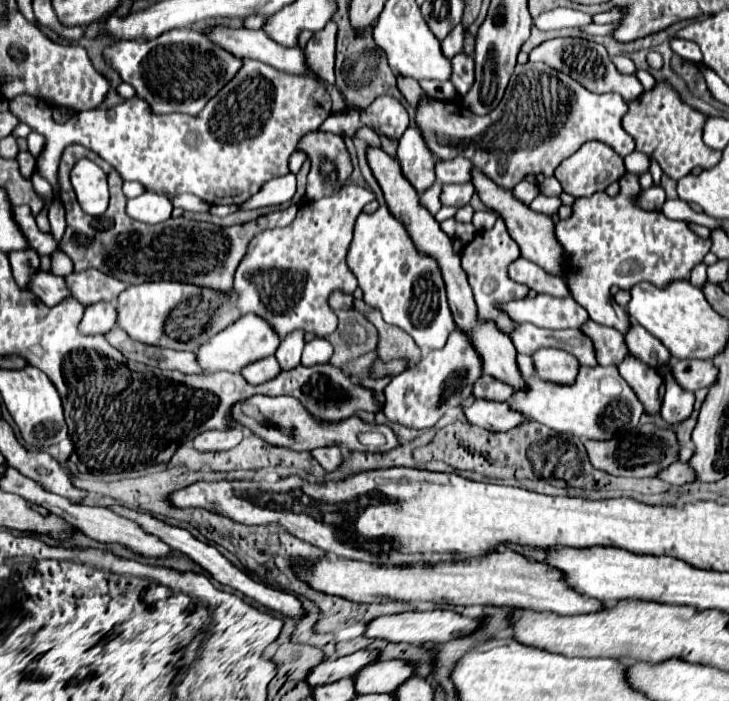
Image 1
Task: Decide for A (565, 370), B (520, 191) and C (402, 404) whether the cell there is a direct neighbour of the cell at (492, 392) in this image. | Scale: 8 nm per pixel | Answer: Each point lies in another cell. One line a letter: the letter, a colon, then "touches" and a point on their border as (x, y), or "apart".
A: apart
B: apart
C: touches (473, 385)

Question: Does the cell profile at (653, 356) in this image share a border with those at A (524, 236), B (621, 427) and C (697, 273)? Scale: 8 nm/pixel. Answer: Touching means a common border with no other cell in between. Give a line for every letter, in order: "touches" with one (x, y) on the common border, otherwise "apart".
A: apart
B: apart
C: apart

